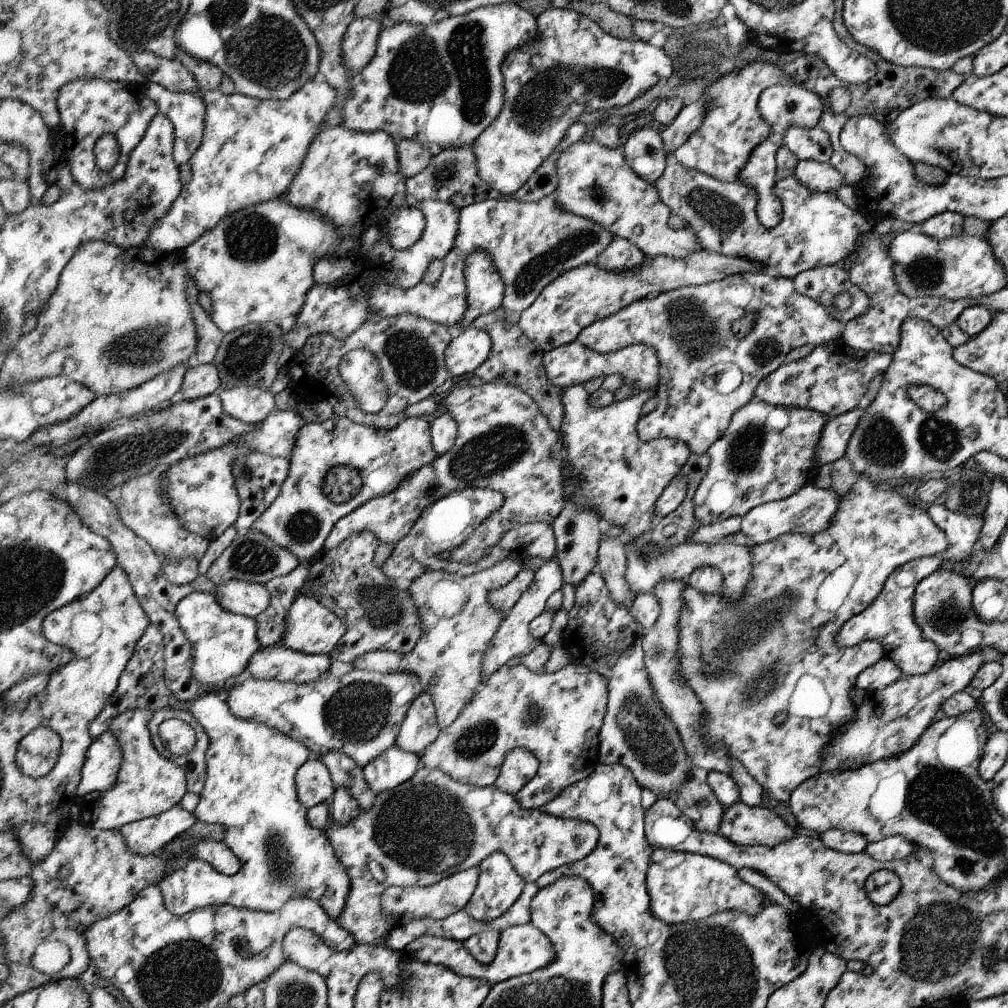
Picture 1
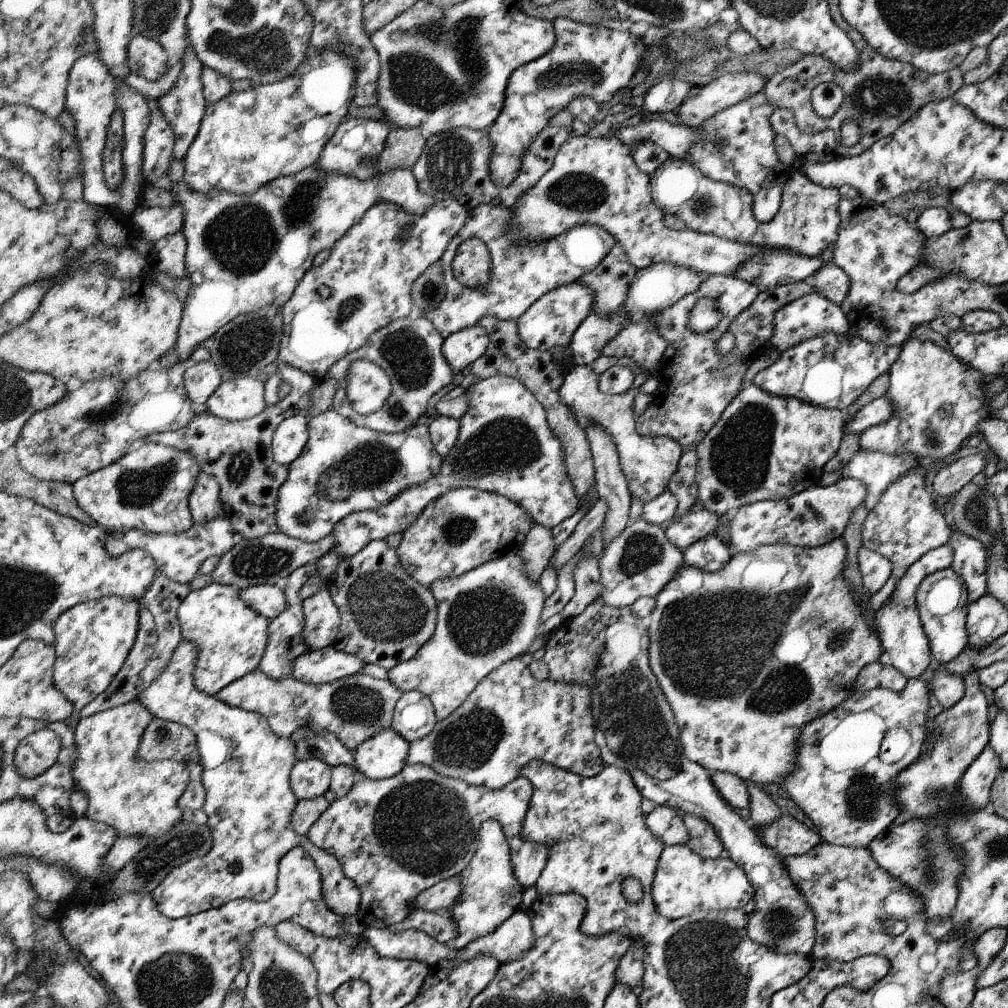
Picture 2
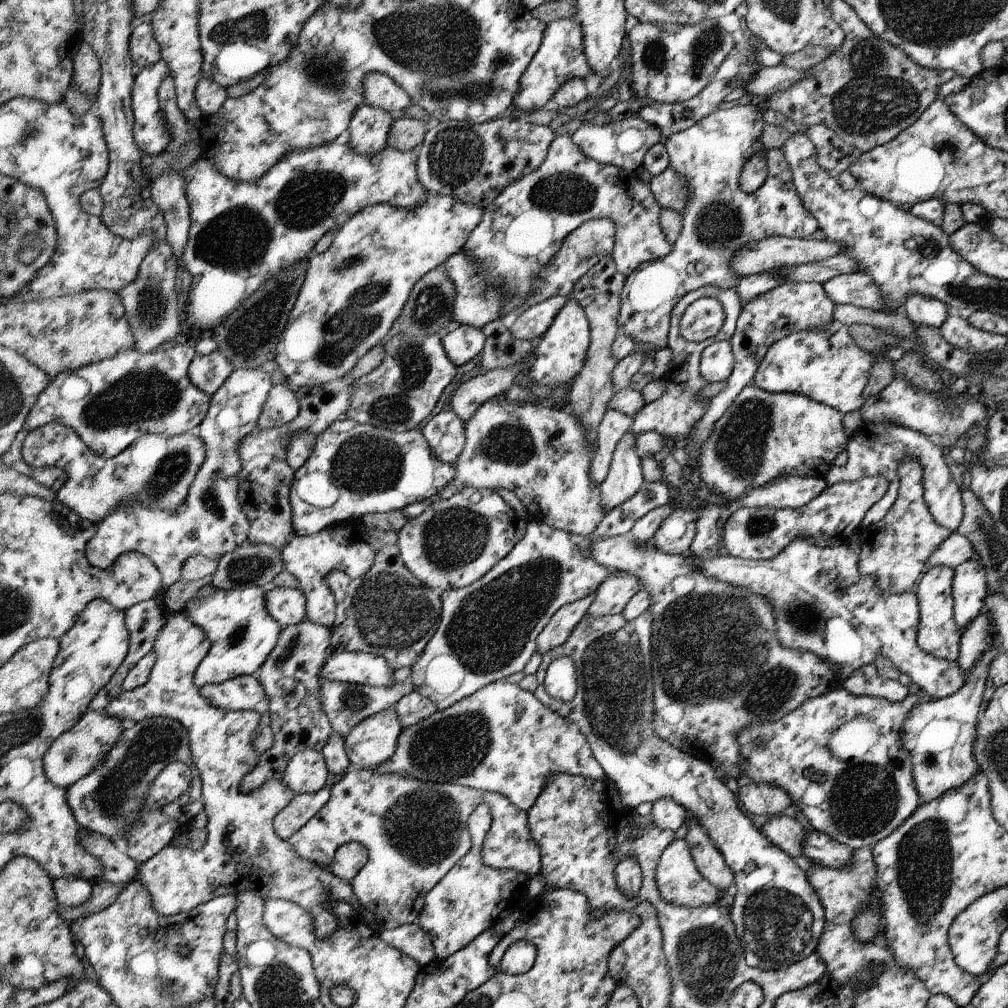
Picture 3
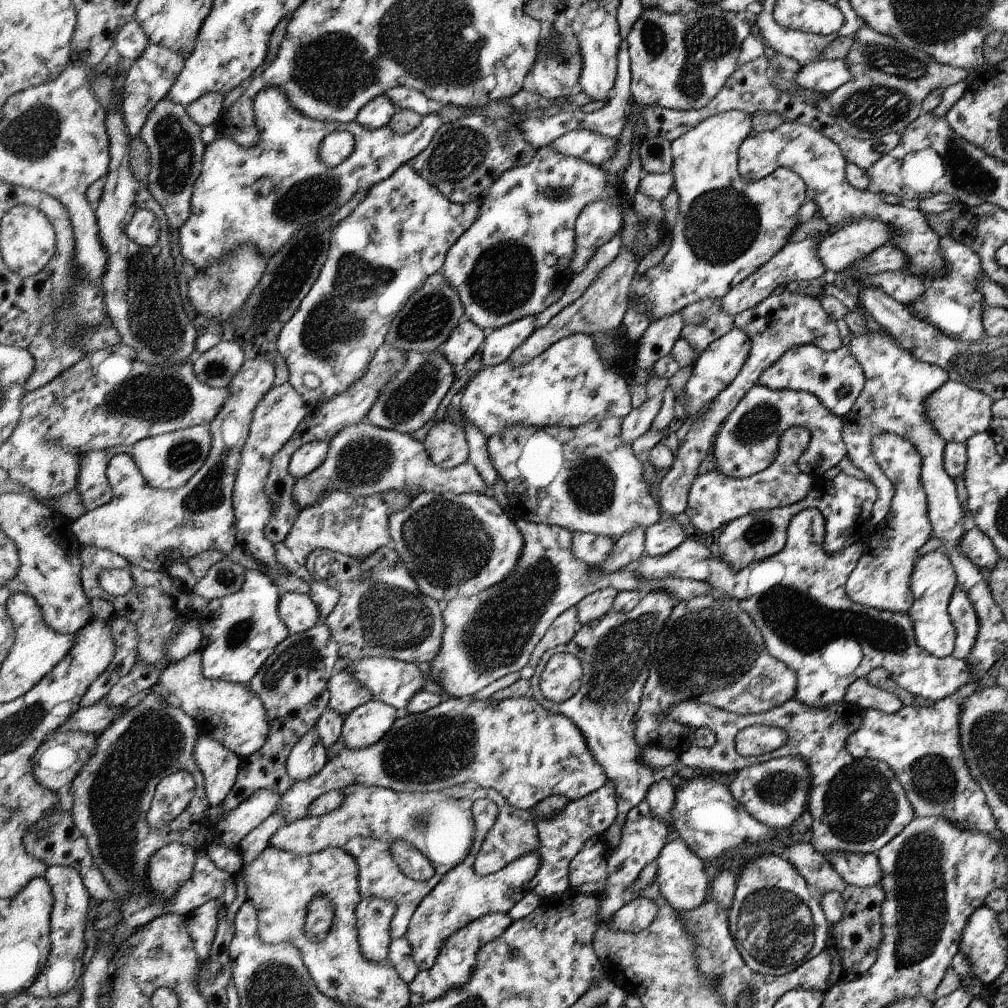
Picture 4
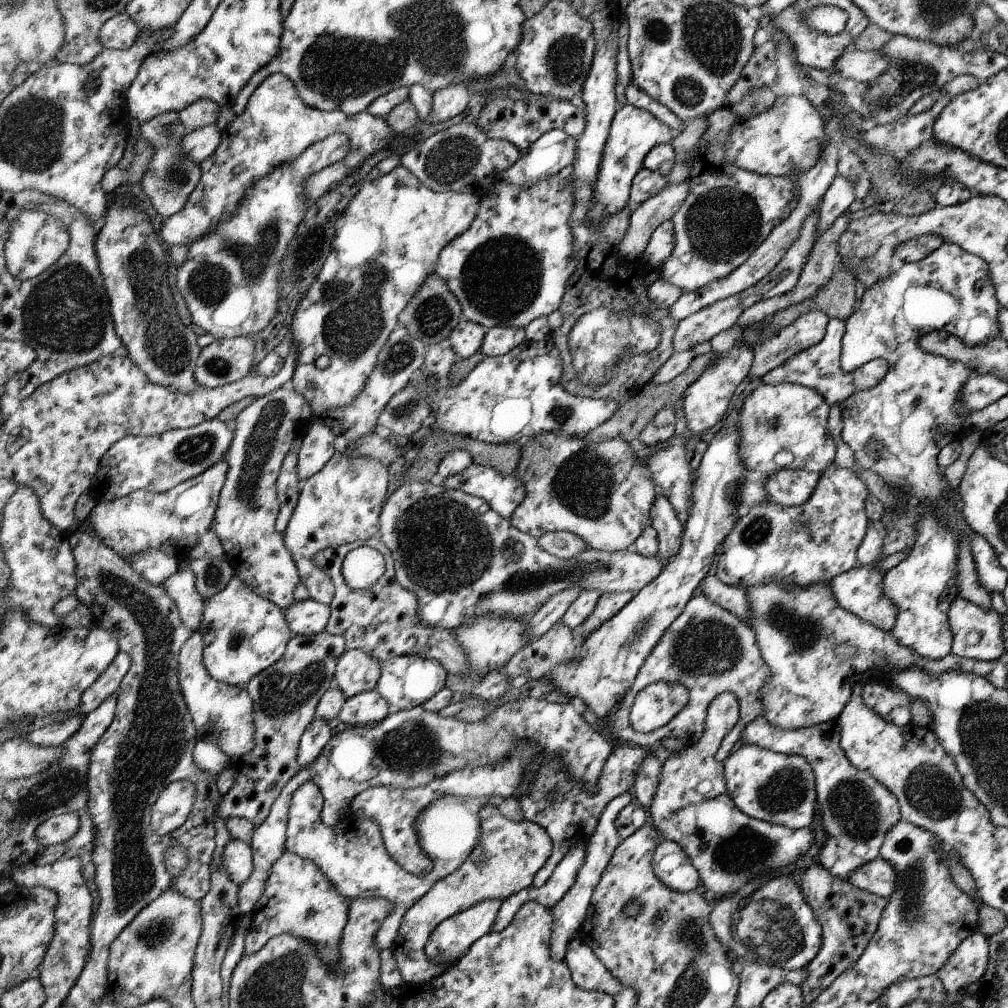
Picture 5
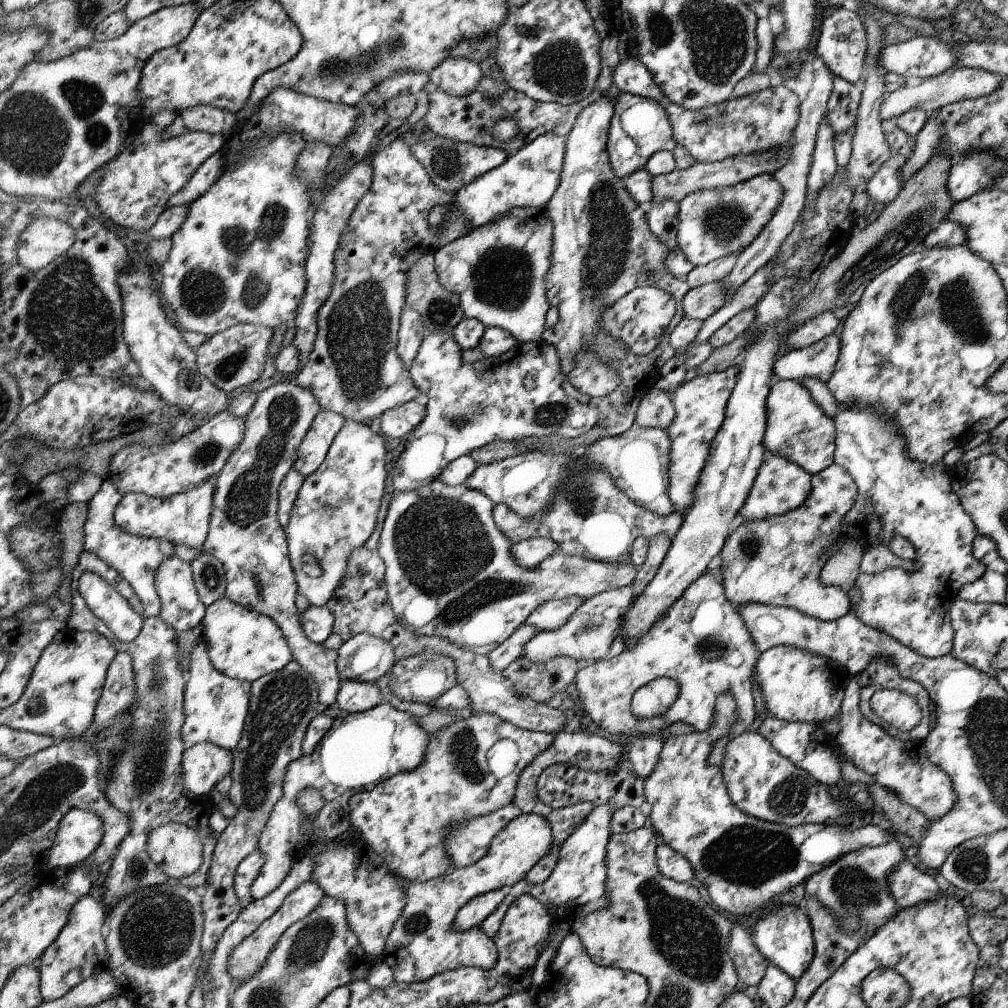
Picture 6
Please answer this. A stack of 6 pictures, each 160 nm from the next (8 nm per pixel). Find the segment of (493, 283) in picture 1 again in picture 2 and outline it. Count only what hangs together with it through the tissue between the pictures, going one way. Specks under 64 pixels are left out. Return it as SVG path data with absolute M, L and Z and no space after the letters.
M468 239L459 247L454 275L471 289L483 289L491 281L491 252L483 240Z

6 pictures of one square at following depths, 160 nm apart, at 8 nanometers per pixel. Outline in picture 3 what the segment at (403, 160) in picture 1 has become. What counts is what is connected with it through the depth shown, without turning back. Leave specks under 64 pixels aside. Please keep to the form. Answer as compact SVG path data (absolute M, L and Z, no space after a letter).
M418 118L396 119L388 135L387 146L399 151L411 151L420 146L429 128L428 122Z

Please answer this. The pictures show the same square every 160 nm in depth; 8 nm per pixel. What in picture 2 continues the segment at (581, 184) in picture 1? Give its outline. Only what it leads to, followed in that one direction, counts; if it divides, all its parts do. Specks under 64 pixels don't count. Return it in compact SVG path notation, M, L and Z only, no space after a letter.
M572 134L571 138L559 148L551 170L518 200L519 202L511 207L515 212L511 219L511 231L515 234L515 240L531 245L540 244L580 225L598 225L615 236L629 256L629 263L637 270L654 263L671 263L684 269L691 269L700 275L706 272L712 276L735 276L738 265L743 265L748 257L762 251L775 250L729 241L688 228L677 231L668 227L664 224L664 212L655 204L651 196L651 177L639 169L629 148L618 137L610 137L610 135L596 138Z

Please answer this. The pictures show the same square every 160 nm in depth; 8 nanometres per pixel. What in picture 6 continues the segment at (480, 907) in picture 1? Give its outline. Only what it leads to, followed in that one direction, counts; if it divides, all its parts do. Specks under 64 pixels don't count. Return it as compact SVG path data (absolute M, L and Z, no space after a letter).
M522 813L518 818L511 820L506 828L502 829L491 840L487 854L477 863L467 867L453 868L445 877L419 882L406 880L403 890L407 894L407 903L403 906L396 924L392 927L384 950L376 959L384 961L394 973L394 981L399 983L423 983L433 976L462 967L480 967L489 969L495 966L498 960L498 949L495 941L483 932L482 927L474 927L470 931L458 931L455 928L455 916L472 899L490 891L506 887L507 889L526 879L532 867L551 851L553 834L551 824L543 816L534 813Z

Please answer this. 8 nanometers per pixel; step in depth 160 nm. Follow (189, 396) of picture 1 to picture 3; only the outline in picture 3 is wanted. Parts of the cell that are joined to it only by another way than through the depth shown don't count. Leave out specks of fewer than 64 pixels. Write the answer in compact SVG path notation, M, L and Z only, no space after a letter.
M214 351L208 356L197 355L192 363L190 376L198 388L211 396L223 386L234 371L235 367L227 357L221 352Z

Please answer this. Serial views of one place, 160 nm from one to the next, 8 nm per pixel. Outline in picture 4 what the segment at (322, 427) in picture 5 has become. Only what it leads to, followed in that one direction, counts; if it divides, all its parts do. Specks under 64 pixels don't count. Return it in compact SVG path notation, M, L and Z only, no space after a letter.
M318 440L303 444L291 456L289 462L290 474L295 479L299 479L316 470L327 458L328 447L329 442Z

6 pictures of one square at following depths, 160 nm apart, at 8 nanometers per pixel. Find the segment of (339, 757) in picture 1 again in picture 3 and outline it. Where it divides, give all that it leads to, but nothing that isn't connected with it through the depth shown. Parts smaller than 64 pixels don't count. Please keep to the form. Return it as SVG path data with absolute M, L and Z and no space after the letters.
M302 619L295 625L283 627L279 642L268 655L266 662L258 670L261 683L271 700L272 730L275 744L258 758L255 770L248 774L241 785L243 792L250 792L272 779L282 779L283 772L292 758L307 749L322 750L327 746L334 728L330 718L321 708L319 692L323 678L319 675L323 664L334 652L331 645L331 629L324 625Z

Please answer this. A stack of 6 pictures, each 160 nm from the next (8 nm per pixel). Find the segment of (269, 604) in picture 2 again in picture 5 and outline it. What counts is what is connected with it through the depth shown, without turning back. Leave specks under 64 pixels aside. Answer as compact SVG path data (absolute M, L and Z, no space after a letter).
M310 597L296 601L286 612L287 623L294 635L310 636L325 630L331 615L331 608Z

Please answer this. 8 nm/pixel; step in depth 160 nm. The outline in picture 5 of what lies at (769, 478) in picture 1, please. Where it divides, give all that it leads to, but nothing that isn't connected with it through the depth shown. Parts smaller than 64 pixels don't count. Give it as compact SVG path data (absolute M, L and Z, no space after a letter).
M782 383L779 385L767 385L760 384L757 388L754 388L753 392L748 395L742 402L740 412L738 414L737 428L741 431L739 434L739 457L743 461L744 466L748 471L752 471L755 474L770 474L783 469L798 470L806 469L807 471L823 473L835 462L835 456L838 454L838 444L834 442L834 437L830 433L830 412L831 405L827 403L827 399L823 397L815 389L811 389L796 383Z

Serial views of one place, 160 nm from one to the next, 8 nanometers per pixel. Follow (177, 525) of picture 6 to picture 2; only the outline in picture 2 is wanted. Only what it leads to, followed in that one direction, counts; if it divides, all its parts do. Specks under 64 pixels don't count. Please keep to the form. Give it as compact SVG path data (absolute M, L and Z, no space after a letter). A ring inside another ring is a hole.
M252 377L223 381L208 399L206 408L221 419L251 419L266 410L266 384ZM228 516L216 517L205 525L195 525L191 531L177 535L150 534L144 531L115 532L110 536L107 547L113 555L123 555L134 549L147 550L157 562L158 568L170 579L190 584L198 576L202 564L212 558L226 555L235 546L238 536L235 524Z

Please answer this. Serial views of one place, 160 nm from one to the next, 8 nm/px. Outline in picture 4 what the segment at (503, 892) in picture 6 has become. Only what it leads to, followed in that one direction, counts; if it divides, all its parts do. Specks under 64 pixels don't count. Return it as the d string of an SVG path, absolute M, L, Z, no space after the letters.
M491 913L476 919L474 923L455 933L445 943L436 964L427 971L418 971L418 974L408 984L411 994L409 1006L422 1007L427 1003L442 999L444 995L456 987L464 987L471 980L477 968L477 955L481 948L503 935L512 923L513 920L511 916L508 916L508 913Z

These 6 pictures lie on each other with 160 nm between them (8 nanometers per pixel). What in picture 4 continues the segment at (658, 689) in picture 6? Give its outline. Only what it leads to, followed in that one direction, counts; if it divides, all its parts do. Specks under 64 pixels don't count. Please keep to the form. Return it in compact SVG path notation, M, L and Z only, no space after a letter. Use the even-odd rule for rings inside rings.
M792 698L771 711L755 715L737 715L706 703L684 701L665 711L661 719L678 721L682 725L696 728L704 727L715 733L718 742L714 747L694 747L681 758L682 766L700 768L702 772L738 775L743 768L754 767L770 759L784 756L804 759L810 766L811 774L812 788L806 808L813 818L811 843L825 856L832 851L876 853L916 817L908 792L892 768L884 761L872 757L857 759L848 750L848 739L860 728L863 712L864 709L850 704L846 699L836 704L811 707ZM767 727L784 729L787 734L786 743L771 753L744 757L735 747L740 733Z

